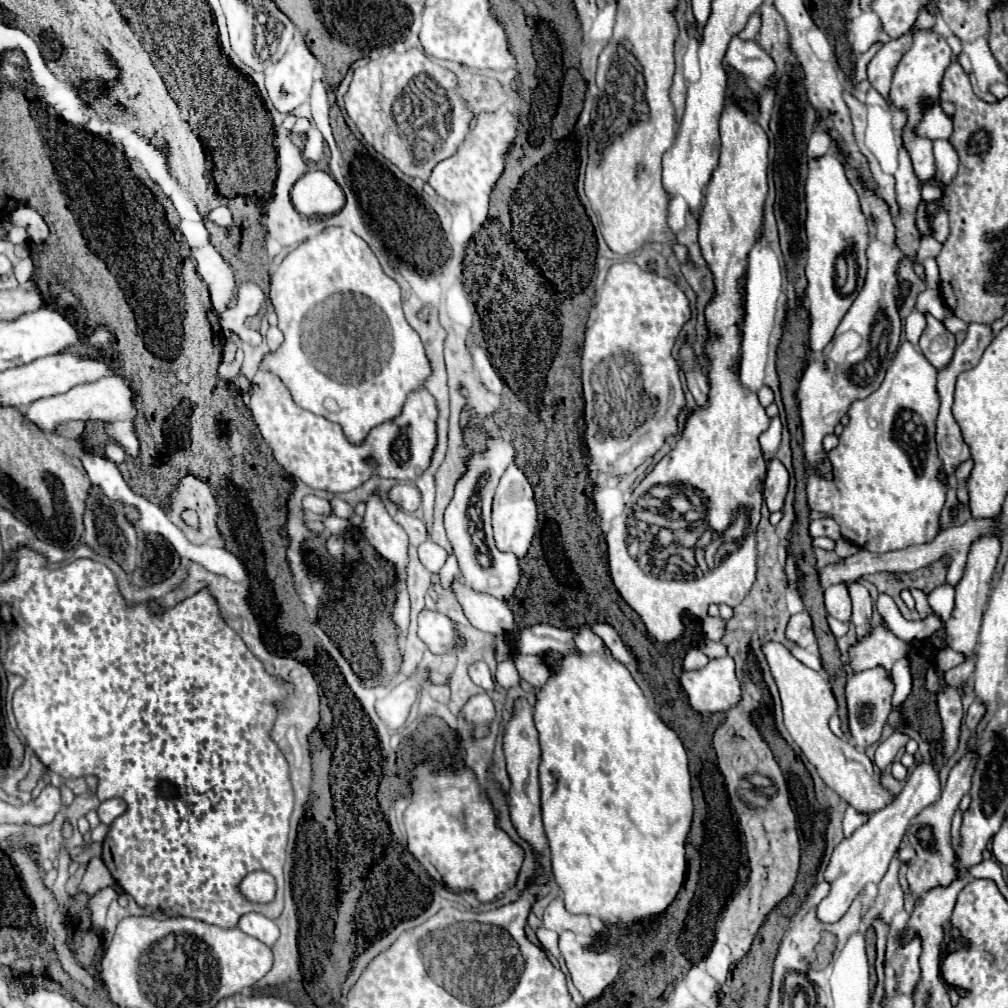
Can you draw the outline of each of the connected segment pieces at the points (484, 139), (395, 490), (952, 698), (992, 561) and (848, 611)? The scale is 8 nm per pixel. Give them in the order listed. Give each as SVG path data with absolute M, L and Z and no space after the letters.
M512 112L480 114L478 124L470 132L470 140L460 148L460 152L436 164L430 176L430 186L446 200L466 202L470 206L474 222L484 224L486 214L488 214L490 190L494 182L498 180L500 172L504 170L508 148L512 146L512 140L516 138L516 130L518 130L518 118Z
M394 484L388 490L388 500L404 512L414 512L420 506L420 492L416 486L410 484Z
M944 686L938 692L938 710L944 722L944 736L948 736L948 758L950 758L950 754L954 754L958 746L958 732L962 722L962 702L956 696L956 692L952 692L952 686Z
M998 534L978 536L970 546L964 574L962 574L960 582L954 586L956 598L954 598L954 610L952 610L950 618L946 620L946 638L948 638L948 646L952 650L956 650L958 654L962 654L964 660L974 654L976 644L978 644L982 612L984 612L992 582L994 582L994 568L996 568L998 556L1000 556L1000 536Z
M836 584L832 588L824 590L824 600L826 600L826 610L834 618L842 622L850 622L852 616L852 602L848 596L848 590L844 584Z

